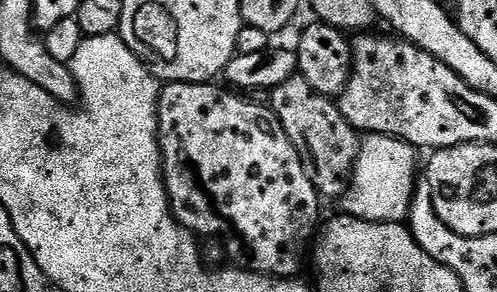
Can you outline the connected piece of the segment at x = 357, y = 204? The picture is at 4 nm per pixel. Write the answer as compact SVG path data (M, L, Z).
M365 135L360 142L360 153L352 171L352 183L342 197L343 211L350 216L357 216L359 220L382 222L383 224L399 224L407 221L408 207L412 201L412 193L416 191L416 156L417 149L405 140L396 140L392 136Z

